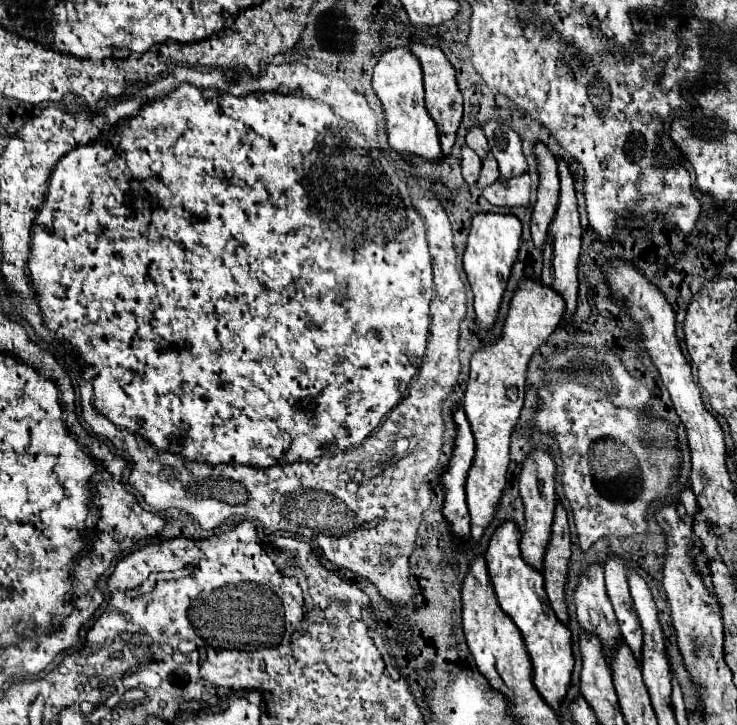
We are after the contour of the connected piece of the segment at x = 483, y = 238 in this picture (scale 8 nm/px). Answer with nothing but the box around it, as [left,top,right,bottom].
[463,213,521,329]

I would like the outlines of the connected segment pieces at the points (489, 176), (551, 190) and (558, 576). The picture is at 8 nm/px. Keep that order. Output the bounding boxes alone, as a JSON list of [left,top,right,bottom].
[[477,157,499,189],[531,143,559,249],[543,501,571,623]]

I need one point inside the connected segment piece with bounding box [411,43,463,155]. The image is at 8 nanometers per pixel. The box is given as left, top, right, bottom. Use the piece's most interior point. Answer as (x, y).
(443, 101)

